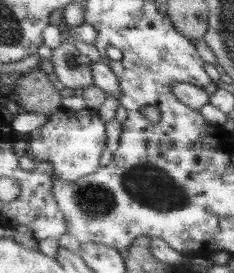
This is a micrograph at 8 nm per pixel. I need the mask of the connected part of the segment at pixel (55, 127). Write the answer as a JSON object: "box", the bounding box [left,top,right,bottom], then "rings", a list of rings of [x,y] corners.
{"box":[26,108,107,182],"rings":[[[87,108],[74,113],[64,111],[62,115],[50,114],[46,125],[30,133],[26,139],[30,157],[35,161],[49,161],[54,170],[53,178],[60,178],[62,182],[74,182],[94,174],[100,167],[100,157],[107,145],[105,123],[96,111]]]}

